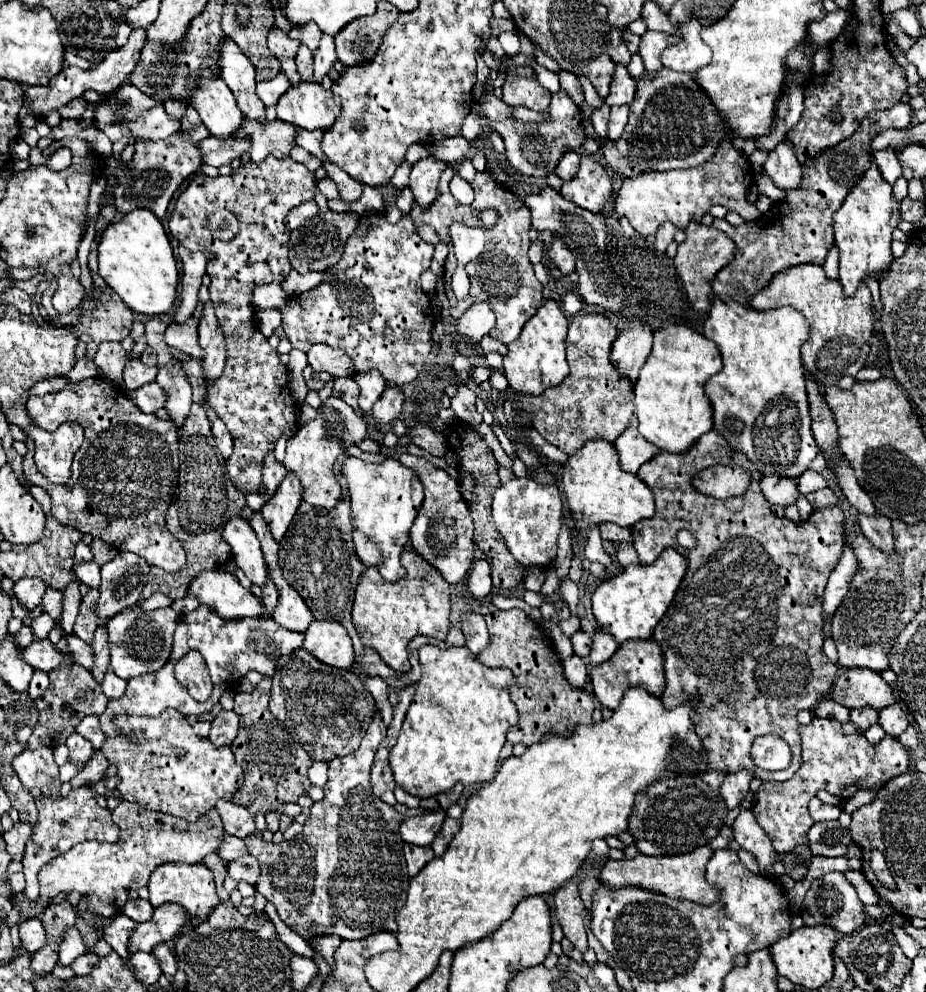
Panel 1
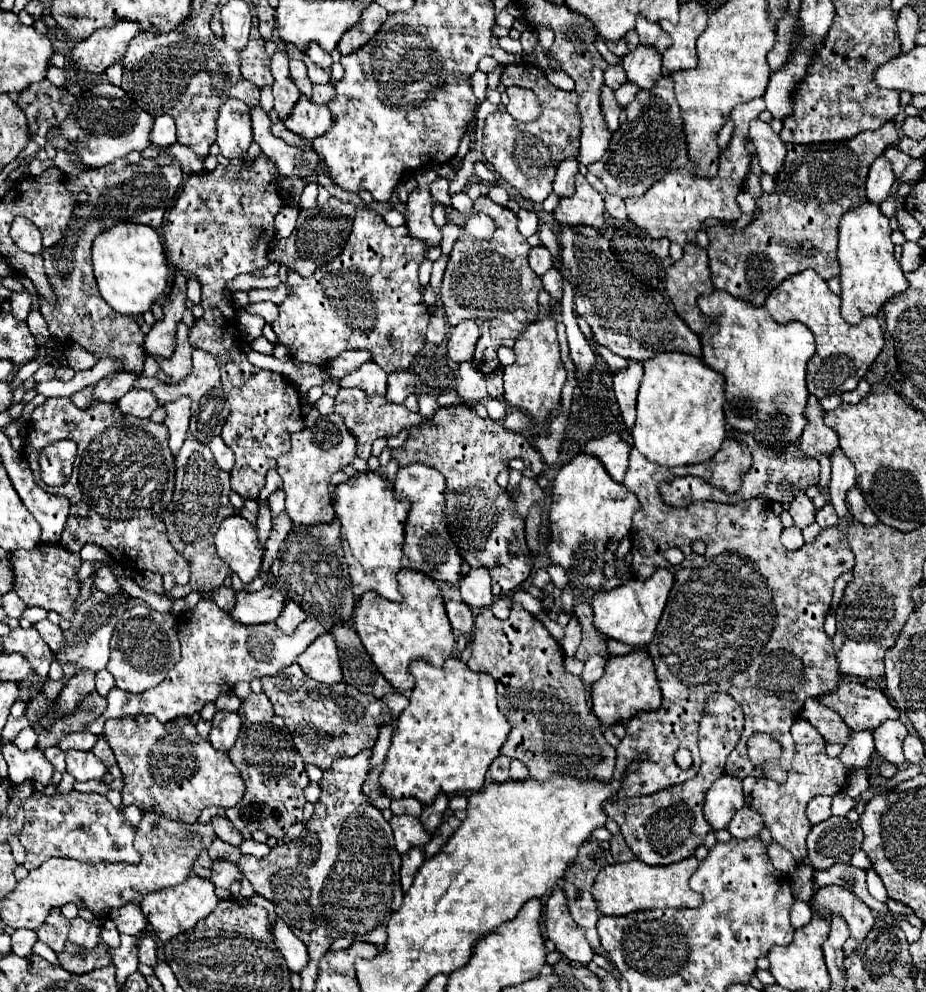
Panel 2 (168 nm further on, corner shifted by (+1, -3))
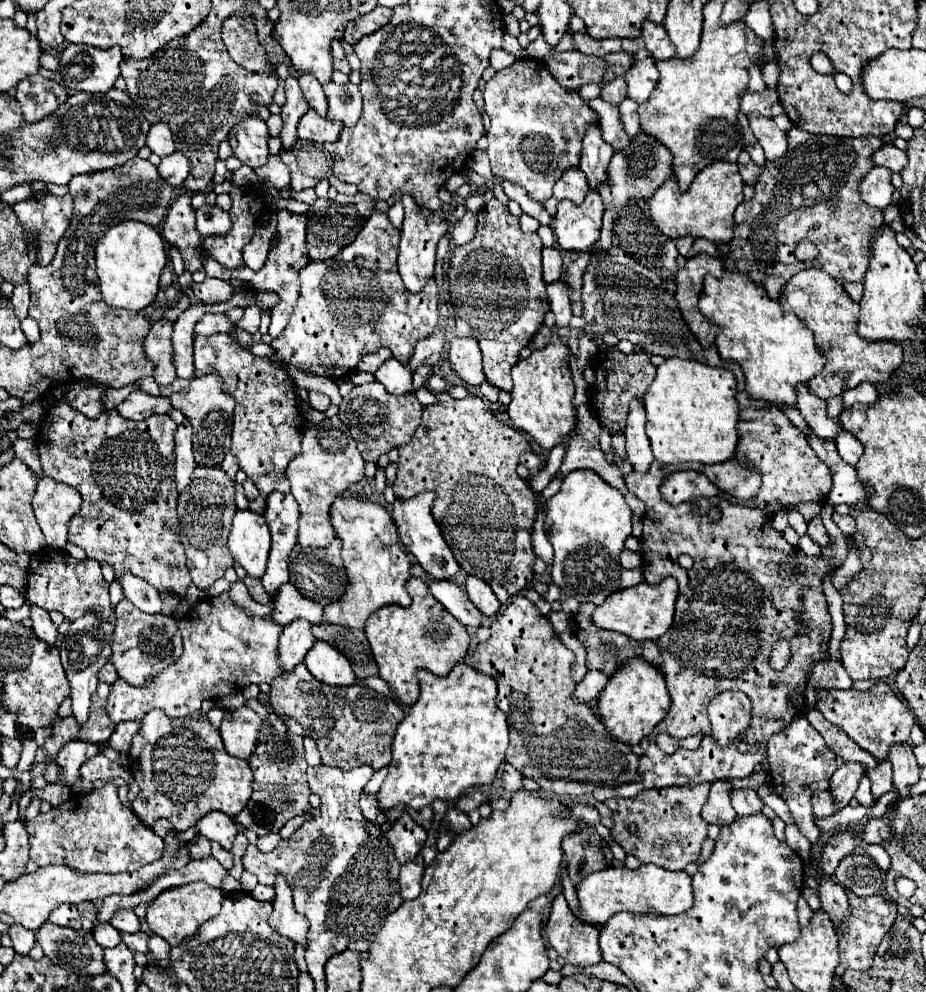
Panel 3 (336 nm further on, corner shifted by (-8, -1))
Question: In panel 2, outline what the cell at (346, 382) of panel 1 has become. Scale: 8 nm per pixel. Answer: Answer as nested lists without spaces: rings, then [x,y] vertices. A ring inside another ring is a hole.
[[[341,388],[335,398],[335,412],[339,412],[343,416],[345,426],[357,438],[357,456],[363,460],[369,460],[371,444],[377,438],[391,438],[391,436],[399,434],[401,430],[421,424],[421,420],[423,420],[423,416],[419,412],[411,412],[403,404],[389,402],[385,396],[379,396],[379,394],[369,396],[361,388]]]

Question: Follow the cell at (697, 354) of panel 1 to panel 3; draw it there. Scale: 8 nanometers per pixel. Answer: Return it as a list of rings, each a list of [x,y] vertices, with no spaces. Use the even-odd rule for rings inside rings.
[[[668,358],[656,368],[656,378],[646,390],[646,436],[652,444],[654,458],[664,464],[718,464],[730,460],[738,442],[738,402],[736,402],[736,378],[726,368],[712,368],[704,362],[690,362],[684,358]]]

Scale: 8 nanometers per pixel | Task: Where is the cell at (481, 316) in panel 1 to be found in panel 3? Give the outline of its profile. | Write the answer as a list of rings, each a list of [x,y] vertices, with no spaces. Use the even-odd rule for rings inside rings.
[[[452,338],[448,356],[454,372],[464,382],[482,384],[486,380],[482,370],[482,352],[474,338]]]

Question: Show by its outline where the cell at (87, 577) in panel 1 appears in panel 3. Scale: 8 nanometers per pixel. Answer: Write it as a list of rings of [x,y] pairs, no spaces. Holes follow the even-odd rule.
[[[120,574],[118,582],[124,590],[126,600],[130,600],[138,610],[148,614],[160,612],[162,600],[160,600],[160,592],[154,586],[150,586],[142,578],[134,578],[132,574]]]

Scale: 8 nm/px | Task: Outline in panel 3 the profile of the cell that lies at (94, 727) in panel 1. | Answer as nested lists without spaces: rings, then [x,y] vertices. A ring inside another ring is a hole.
[[[72,740],[66,742],[66,746],[62,746],[56,764],[62,766],[62,776],[60,780],[68,786],[72,786],[78,778],[80,778],[80,766],[84,760],[96,756],[100,752],[98,744],[90,744],[90,742],[82,742],[82,740]]]

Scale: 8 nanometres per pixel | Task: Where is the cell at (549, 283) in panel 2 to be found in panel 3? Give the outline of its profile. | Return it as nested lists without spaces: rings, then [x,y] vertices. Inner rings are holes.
[[[564,280],[552,282],[546,288],[548,300],[550,300],[550,310],[556,314],[556,326],[568,326],[572,318],[572,302],[570,302],[570,288],[566,286]]]

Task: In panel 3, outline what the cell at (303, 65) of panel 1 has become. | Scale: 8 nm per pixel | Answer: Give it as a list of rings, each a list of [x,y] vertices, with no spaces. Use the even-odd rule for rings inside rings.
[[[300,74],[298,80],[300,80],[300,88],[302,88],[310,108],[314,108],[318,114],[326,114],[328,102],[326,102],[326,96],[324,96],[322,84],[314,78],[314,74]]]

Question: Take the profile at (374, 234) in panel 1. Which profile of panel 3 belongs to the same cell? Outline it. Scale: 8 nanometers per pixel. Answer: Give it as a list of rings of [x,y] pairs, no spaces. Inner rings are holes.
[[[374,210],[350,246],[346,246],[330,260],[308,262],[300,270],[300,298],[294,308],[294,314],[290,316],[290,322],[282,330],[282,334],[276,340],[272,340],[272,346],[276,350],[274,362],[288,362],[312,374],[326,374],[330,378],[334,376],[340,378],[350,374],[364,354],[386,346],[392,350],[398,362],[406,364],[418,340],[430,336],[436,330],[438,288],[434,280],[426,282],[420,294],[410,294],[406,286],[402,286],[402,278],[396,268],[398,238],[400,230],[390,224],[386,214]]]

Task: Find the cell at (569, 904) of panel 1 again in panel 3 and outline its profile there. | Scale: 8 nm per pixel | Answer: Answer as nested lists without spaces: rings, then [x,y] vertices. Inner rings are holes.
[[[558,894],[552,902],[546,936],[550,946],[568,964],[592,966],[602,960],[598,950],[598,930],[592,924],[580,922],[570,912],[564,894]]]

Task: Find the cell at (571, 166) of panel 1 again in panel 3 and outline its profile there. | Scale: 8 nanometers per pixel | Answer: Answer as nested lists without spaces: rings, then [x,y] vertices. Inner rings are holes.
[[[570,168],[562,178],[554,184],[554,198],[558,200],[572,200],[574,204],[582,204],[584,196],[588,192],[586,186],[586,176],[580,172],[580,168]]]

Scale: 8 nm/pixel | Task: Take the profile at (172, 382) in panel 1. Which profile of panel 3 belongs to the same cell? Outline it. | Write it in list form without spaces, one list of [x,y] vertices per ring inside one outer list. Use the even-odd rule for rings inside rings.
[[[182,422],[176,430],[176,484],[178,484],[178,492],[182,492],[188,482],[190,482],[190,474],[196,466],[194,462],[194,452],[192,452],[192,430],[190,430],[190,422]]]

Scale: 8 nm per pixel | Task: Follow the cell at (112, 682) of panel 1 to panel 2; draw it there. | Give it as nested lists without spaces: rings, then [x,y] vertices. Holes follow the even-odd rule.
[[[101,670],[101,672],[97,672],[97,676],[95,676],[95,682],[97,682],[97,692],[99,692],[101,696],[109,694],[109,690],[115,686],[115,680],[113,680],[113,676],[111,676],[107,670]]]

